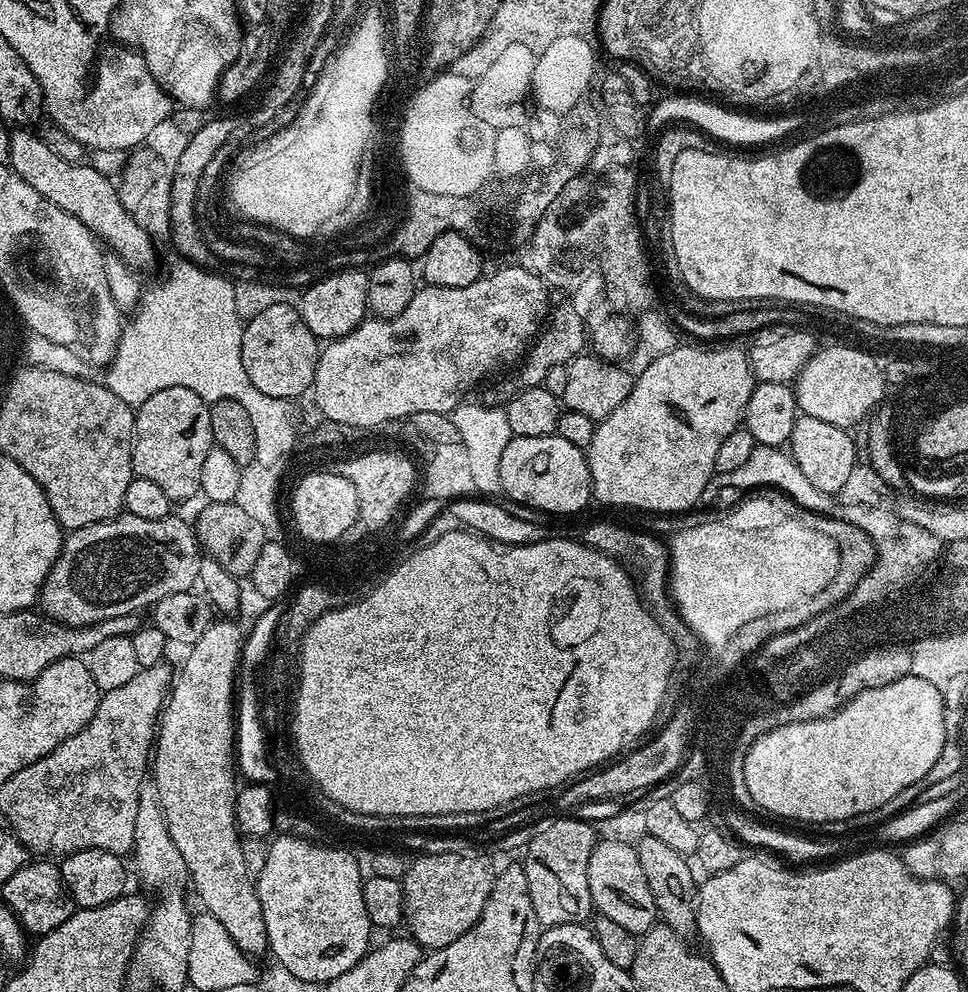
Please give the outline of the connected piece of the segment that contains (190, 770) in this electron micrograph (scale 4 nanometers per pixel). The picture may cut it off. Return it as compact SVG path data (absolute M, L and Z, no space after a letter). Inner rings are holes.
M216 618L213 619L211 626L206 630L206 634L202 634L202 638L191 641L188 657L184 660L180 672L175 673L172 687L169 691L167 701L161 711L158 721L158 731L154 737L154 755L150 760L150 780L154 785L157 800L160 801L160 809L166 818L166 830L170 830L170 838L174 838L174 846L178 846L178 851L182 853L182 862L186 862L186 870L188 871L188 879L191 887L196 887L196 892L200 895L200 900L204 903L203 911L207 915L218 918L218 922L222 922L222 926L232 938L234 938L238 947L245 952L250 958L257 958L263 952L269 951L268 935L266 934L266 922L262 918L262 906L260 899L256 893L256 882L254 874L246 866L246 861L242 859L242 846L240 845L242 833L236 826L236 794L238 791L238 769L237 769L237 753L236 753L236 717L234 715L234 693L237 691L236 684L236 666L241 663L241 652L243 650L246 632L235 624L232 618Z

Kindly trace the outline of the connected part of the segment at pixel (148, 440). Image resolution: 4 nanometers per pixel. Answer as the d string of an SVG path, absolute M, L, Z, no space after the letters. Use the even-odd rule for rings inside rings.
M166 386L166 390L158 390L158 394L150 394L146 402L135 409L136 433L132 436L132 471L137 476L155 482L174 502L188 500L200 491L202 482L202 462L206 454L214 447L210 430L210 407L194 390L186 390L186 386Z

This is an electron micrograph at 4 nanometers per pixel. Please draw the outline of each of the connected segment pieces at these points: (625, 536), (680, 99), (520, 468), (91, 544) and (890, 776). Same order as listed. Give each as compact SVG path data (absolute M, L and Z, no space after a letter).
M596 520L588 528L586 537L588 547L606 554L611 560L618 560L625 568L629 569L638 581L641 597L649 612L655 614L655 618L662 627L668 629L671 640L684 640L684 629L687 624L675 622L674 612L671 607L659 612L660 603L667 601L670 596L670 557L668 544L660 541L658 537L651 536L648 532L639 532L636 528L627 528L624 524L615 524L612 520Z
M684 94L668 95L672 96L668 96L660 102L659 100L655 101L646 116L646 122L657 133L673 124L687 124L698 128L704 135L708 135L719 143L746 145L749 148L754 148L762 142L785 139L802 124L801 118L794 114L780 118L756 118L710 102L708 100L711 99L702 96L694 94L688 94L692 96L680 96Z
M513 436L502 454L502 463L498 466L500 475L499 491L505 492L516 504L525 504L528 508L537 508L540 512L553 512L556 516L568 516L571 512L580 512L588 503L593 503L592 479L585 449L566 442L561 436L543 436L542 438L522 438Z
M121 514L113 520L73 528L65 535L58 558L50 574L46 574L43 584L40 585L38 608L51 620L75 628L119 616L131 616L139 613L139 608L147 609L156 604L158 598L166 598L166 594L193 591L200 578L201 559L202 548L197 543L193 525L179 520L176 514L157 520Z
M906 675L898 678L897 681L890 682L888 685L878 686L877 688L865 688L860 691L844 707L837 709L827 719L800 721L797 724L782 725L774 728L762 737L758 737L755 744L750 746L745 758L745 772L743 789L748 790L749 796L754 800L755 807L761 808L767 805L767 812L771 808L776 808L776 818L783 812L788 812L788 822L796 816L804 816L804 826L814 826L814 824L840 824L843 820L852 822L856 816L864 815L867 812L889 802L890 798L898 794L900 790L905 790L906 786L911 786L918 782L924 774L929 773L943 753L944 739L946 738L946 727L943 726L943 700L938 690L930 683L921 680L914 675Z

